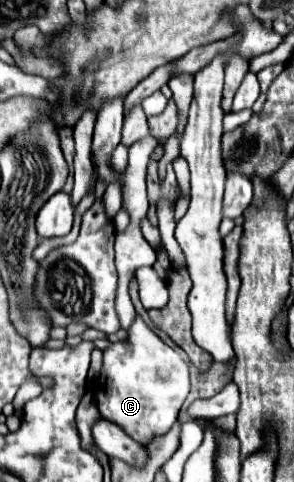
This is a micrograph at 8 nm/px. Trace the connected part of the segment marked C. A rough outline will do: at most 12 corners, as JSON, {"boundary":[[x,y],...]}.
{"boundary":[[137,315],[103,351],[103,419],[147,445],[177,421],[189,367]]}

